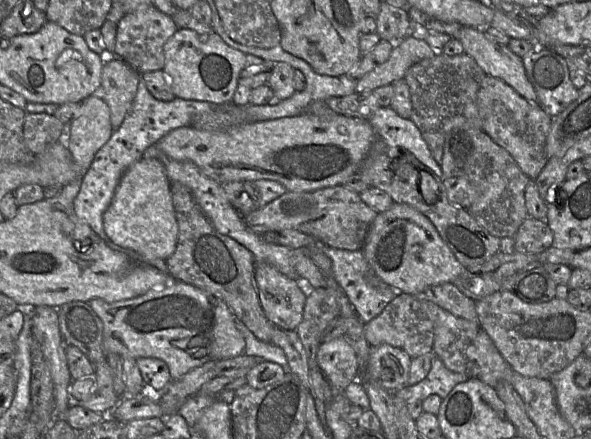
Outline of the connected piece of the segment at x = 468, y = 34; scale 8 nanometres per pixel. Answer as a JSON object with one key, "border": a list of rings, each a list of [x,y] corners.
{"border":[[[468,26],[461,27],[457,40],[463,45],[464,53],[472,57],[486,75],[502,80],[521,97],[538,104],[537,94],[527,78],[522,58],[515,55],[508,46],[490,40],[485,34],[484,28]]]}

